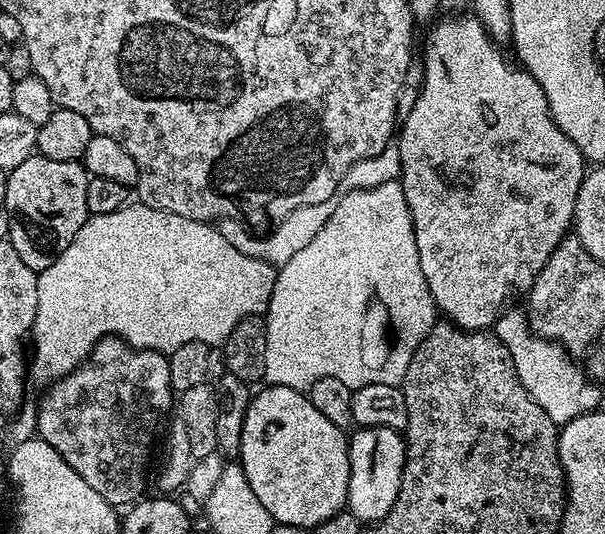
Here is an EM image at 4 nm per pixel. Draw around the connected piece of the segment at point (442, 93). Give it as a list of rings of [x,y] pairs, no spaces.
[[[447,16],[435,26],[435,30],[431,30],[427,34],[427,43],[423,46],[423,91],[415,98],[415,107],[407,114],[407,119],[402,119],[401,125],[397,130],[397,145],[399,148],[399,178],[403,183],[403,191],[405,192],[405,204],[409,206],[411,213],[411,223],[413,224],[413,232],[417,240],[417,256],[421,260],[421,272],[425,272],[425,284],[429,284],[429,292],[433,296],[438,313],[444,319],[450,320],[456,326],[460,326],[463,330],[486,330],[490,331],[495,323],[512,304],[514,298],[522,299],[524,295],[530,291],[531,285],[537,280],[537,276],[541,272],[541,268],[545,268],[545,264],[549,260],[549,256],[553,256],[553,252],[561,244],[563,238],[568,237],[569,231],[572,229],[575,220],[575,205],[577,204],[577,192],[583,183],[583,175],[585,173],[585,159],[581,151],[577,148],[577,144],[573,144],[573,140],[569,140],[569,136],[565,136],[565,132],[561,132],[561,128],[557,128],[555,121],[551,119],[551,113],[547,107],[545,100],[545,92],[541,88],[541,84],[537,84],[537,80],[533,80],[533,76],[522,65],[516,64],[510,57],[506,58],[502,54],[500,43],[494,42],[487,35],[487,30],[479,23],[479,19],[474,16]]]

